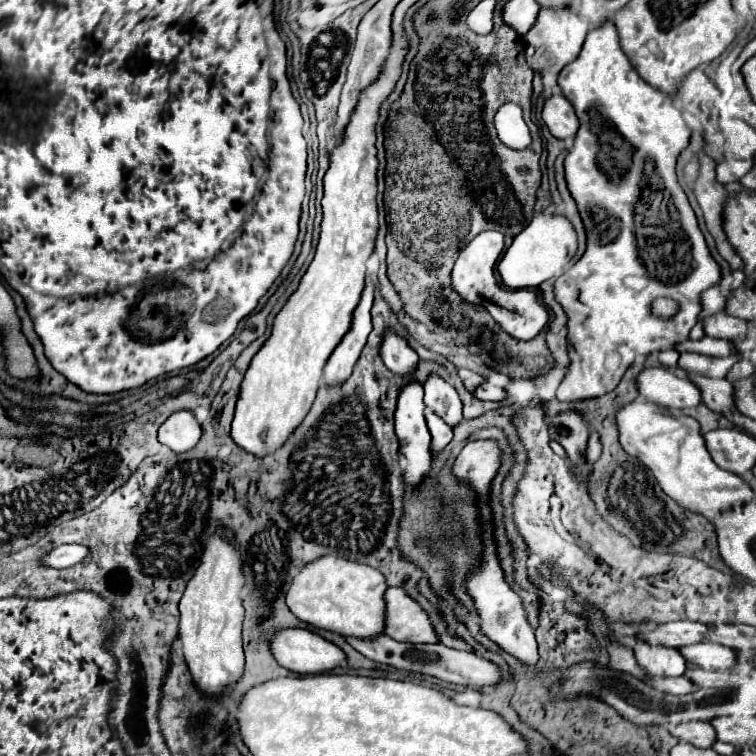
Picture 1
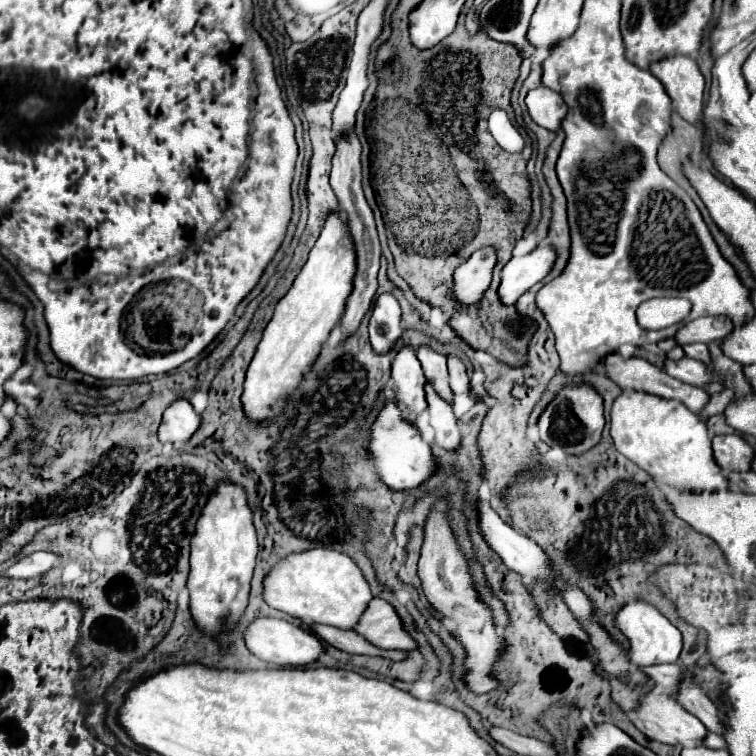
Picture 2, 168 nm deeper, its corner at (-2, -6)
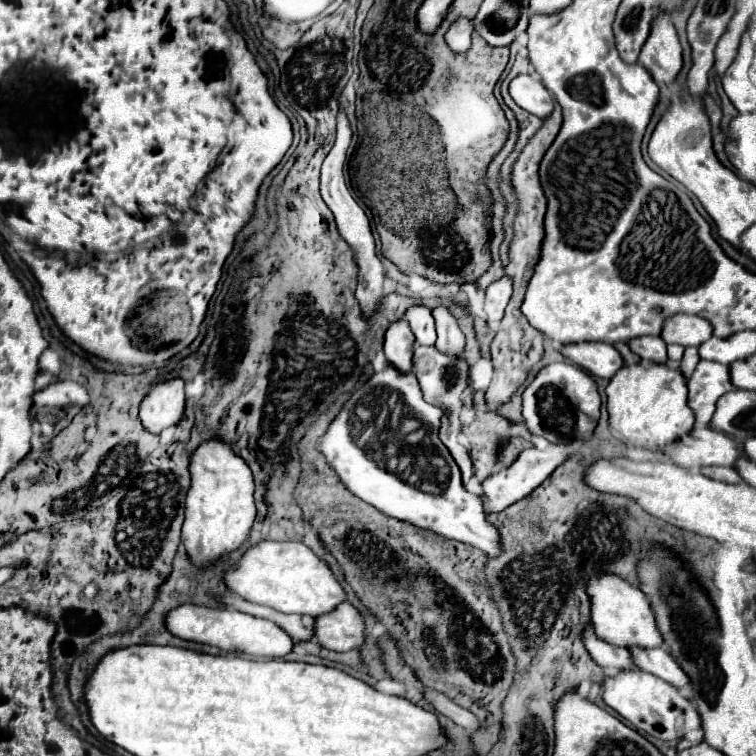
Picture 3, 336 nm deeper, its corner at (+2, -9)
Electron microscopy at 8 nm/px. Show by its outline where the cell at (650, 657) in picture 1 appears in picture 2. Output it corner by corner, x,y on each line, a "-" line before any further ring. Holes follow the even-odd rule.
629,602
623,606
617,614
617,628
629,638
629,652
631,660
641,666
653,666
653,664
673,664
681,656
681,632
653,606
647,602

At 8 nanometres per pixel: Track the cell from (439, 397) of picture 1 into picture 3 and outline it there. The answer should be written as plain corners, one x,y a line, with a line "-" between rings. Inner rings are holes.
413,305
405,311
405,319
415,333
419,345
433,345
435,343
435,321
431,317
431,309
425,305

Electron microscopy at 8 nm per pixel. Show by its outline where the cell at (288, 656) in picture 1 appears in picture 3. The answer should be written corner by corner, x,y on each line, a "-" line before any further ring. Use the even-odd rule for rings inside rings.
179,605
165,613
165,625
175,637
185,641
205,643
219,647
227,653
243,653
253,657
285,657
293,649
291,637
279,629
273,621
259,619
235,609
215,609
215,607
199,607
199,605

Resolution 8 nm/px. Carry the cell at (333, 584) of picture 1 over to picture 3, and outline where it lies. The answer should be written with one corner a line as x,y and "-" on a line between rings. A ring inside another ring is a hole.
259,541
243,555
233,557
233,565
225,571
223,583
231,593
251,603
273,607
281,613
317,617
345,601
345,591
327,563
315,557
309,547
295,541

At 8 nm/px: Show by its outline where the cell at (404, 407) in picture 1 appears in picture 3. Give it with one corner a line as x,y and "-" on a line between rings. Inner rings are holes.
405,319
393,321
385,333
385,357
399,371
405,371
405,373
411,371
413,345
415,345
415,337
409,329
409,323

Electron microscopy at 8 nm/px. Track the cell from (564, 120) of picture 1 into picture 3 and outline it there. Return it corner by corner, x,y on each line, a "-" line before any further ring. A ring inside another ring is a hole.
517,75
511,83
509,83
509,93
513,97
513,101
523,107
525,111
537,115
539,119
549,117
549,113
555,107
555,99
553,95
545,89
545,85
533,77
533,75

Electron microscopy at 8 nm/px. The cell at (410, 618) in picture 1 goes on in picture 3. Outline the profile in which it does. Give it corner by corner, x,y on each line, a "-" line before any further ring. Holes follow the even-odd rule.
347,601
337,605
333,613
315,617
315,641
331,651
351,651
363,643
363,617

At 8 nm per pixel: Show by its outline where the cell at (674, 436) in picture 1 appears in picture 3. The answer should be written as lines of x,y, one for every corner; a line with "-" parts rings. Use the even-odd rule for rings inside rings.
625,365
621,367
615,377
611,377
609,385
605,387
607,393
607,411
609,411
609,425
617,429
629,445
647,449
647,451
663,451
663,447
681,435
689,433
695,425
693,411
687,405
687,379
679,369
671,369
669,365

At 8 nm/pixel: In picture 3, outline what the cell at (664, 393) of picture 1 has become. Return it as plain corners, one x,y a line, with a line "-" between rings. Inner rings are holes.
571,343
559,345
557,351
571,359
577,367
603,379
613,377
615,371
623,367
621,355
609,343

